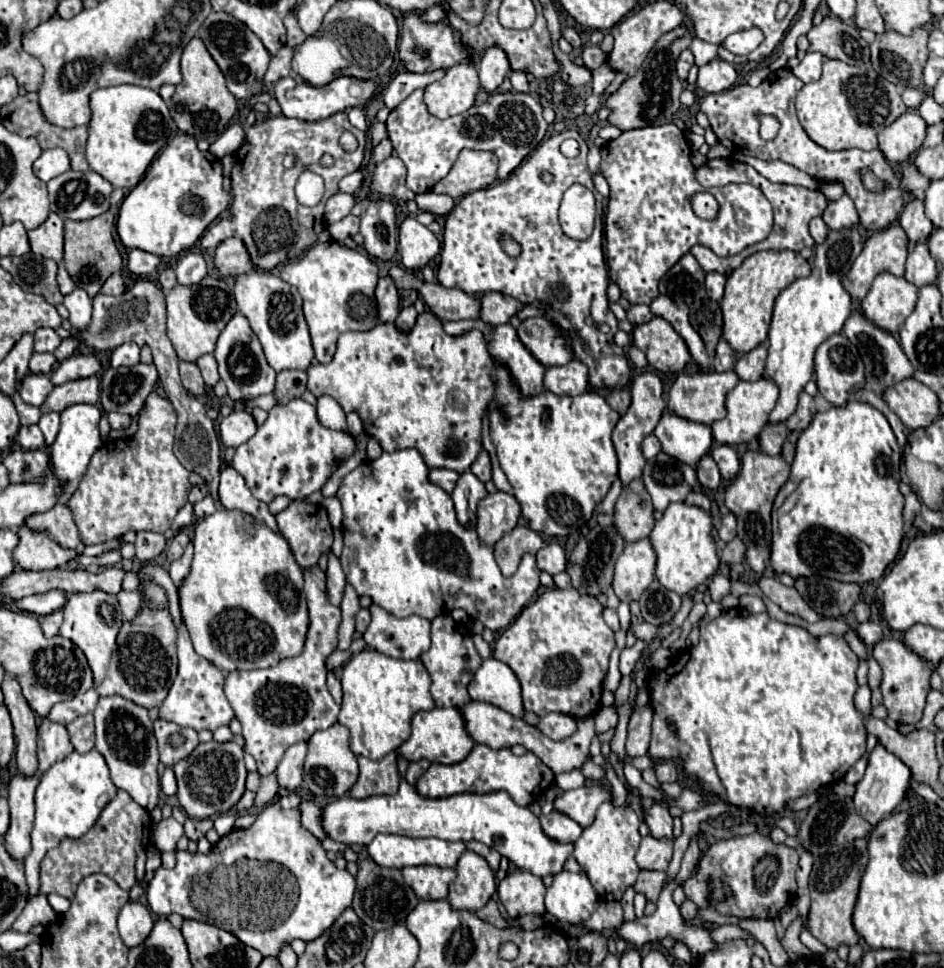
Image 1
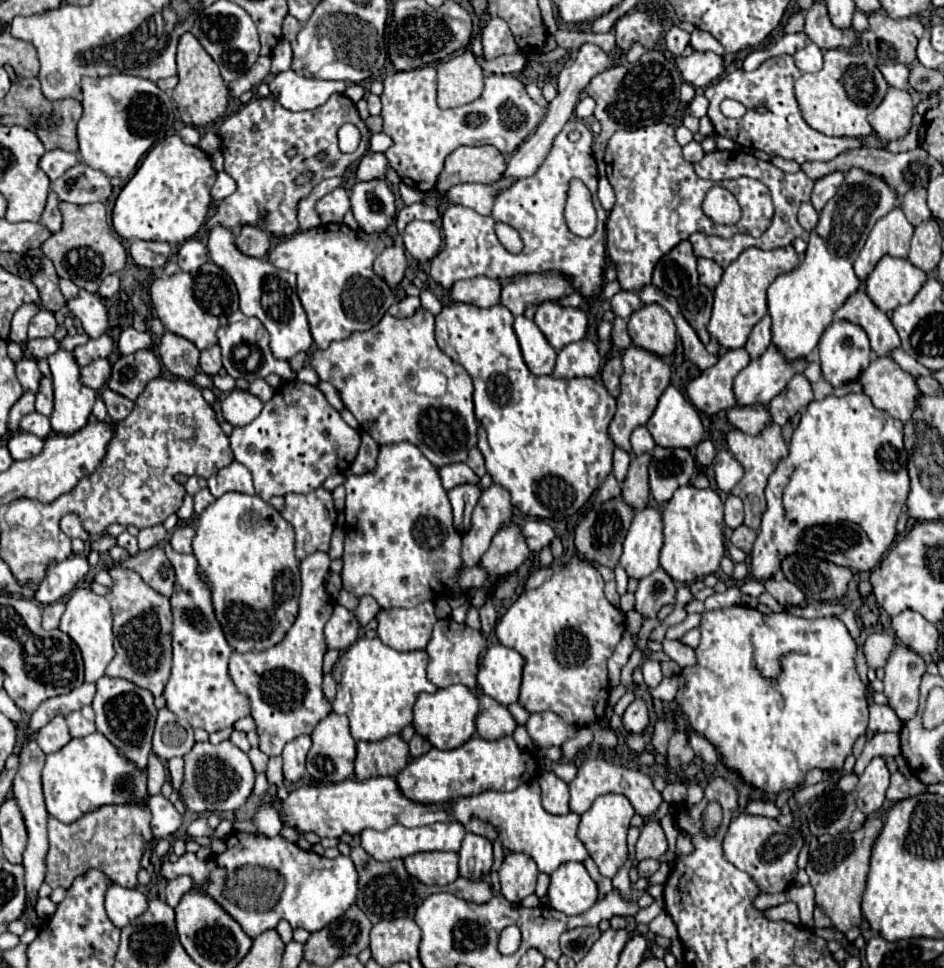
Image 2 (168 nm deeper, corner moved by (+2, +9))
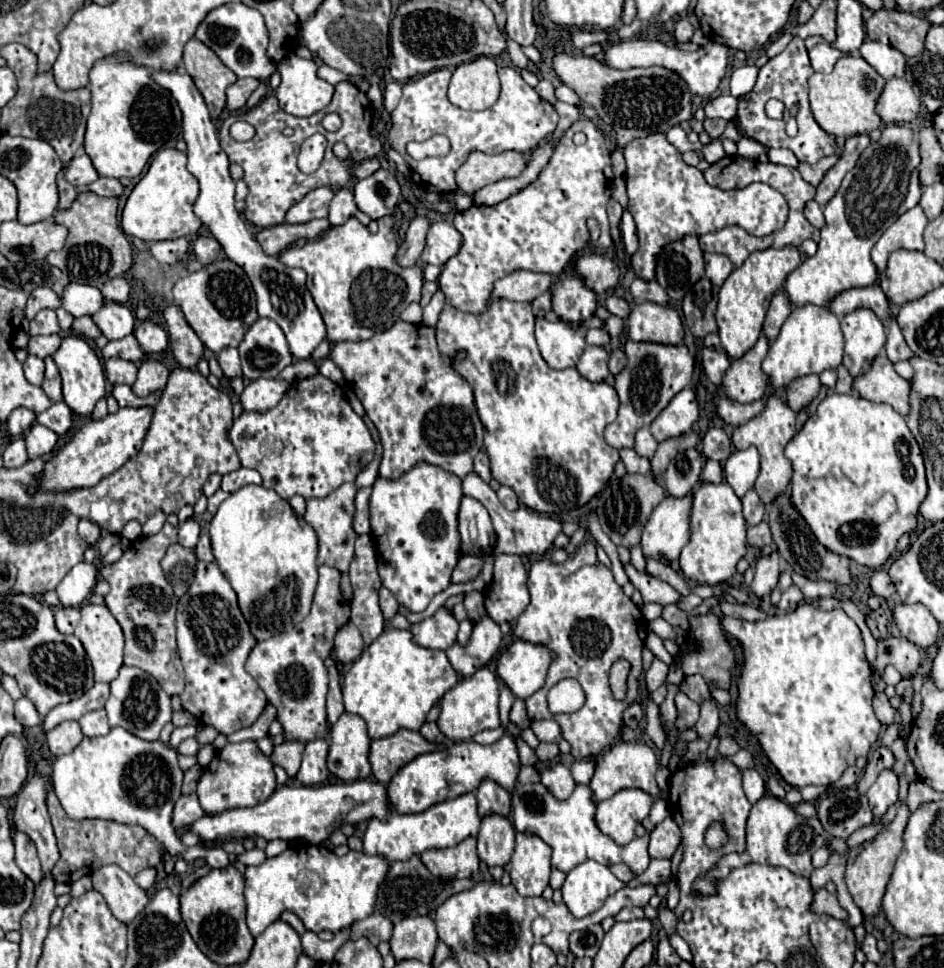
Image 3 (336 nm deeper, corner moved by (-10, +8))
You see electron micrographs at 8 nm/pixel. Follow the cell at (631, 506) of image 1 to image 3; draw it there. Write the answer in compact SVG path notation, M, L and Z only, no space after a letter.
M692 429L690 433L684 433L676 439L662 441L658 445L658 451L656 451L654 459L652 459L652 475L658 477L660 473L664 473L672 457L676 457L680 451L686 451L688 447L696 447L698 441L700 441L700 433L696 429Z

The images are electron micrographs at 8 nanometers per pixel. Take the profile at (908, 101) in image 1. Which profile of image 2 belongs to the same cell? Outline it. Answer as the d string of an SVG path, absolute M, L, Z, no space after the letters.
M892 64L892 66L880 66L880 70L890 86L896 86L900 90L904 90L908 86L908 70L910 70L908 66Z

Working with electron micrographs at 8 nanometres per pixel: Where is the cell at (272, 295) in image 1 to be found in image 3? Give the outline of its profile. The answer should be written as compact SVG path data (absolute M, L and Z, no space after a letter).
M152 71L152 79L160 83L160 87L168 89L172 97L178 101L182 111L182 135L186 141L186 155L188 155L188 171L198 179L200 183L200 195L194 203L194 213L200 217L202 225L210 229L210 233L220 241L222 249L226 251L228 259L232 259L236 265L240 265L246 275L250 277L256 297L258 297L258 315L268 317L280 325L284 331L290 353L296 359L310 359L312 351L326 339L326 325L322 321L322 315L318 307L312 301L310 291L306 289L306 273L302 269L290 269L284 267L278 257L270 257L262 251L260 243L248 233L244 219L236 211L234 195L236 195L236 183L230 177L228 171L228 155L220 147L216 125L208 113L208 107L194 85L194 79L184 73L170 73L170 71Z

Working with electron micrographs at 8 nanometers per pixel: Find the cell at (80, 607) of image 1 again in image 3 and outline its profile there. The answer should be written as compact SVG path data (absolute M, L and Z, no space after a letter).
M84 603L80 607L80 613L82 613L82 619L80 619L74 635L82 641L82 645L86 649L86 655L88 655L92 669L94 669L94 681L110 683L118 675L118 669L122 667L122 653L124 653L122 629L120 629L118 621L112 617L112 613L108 611L106 605Z

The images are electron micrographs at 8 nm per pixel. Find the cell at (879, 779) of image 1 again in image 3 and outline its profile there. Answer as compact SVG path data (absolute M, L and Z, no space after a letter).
M886 769L880 773L880 777L872 783L872 787L866 793L874 817L882 817L888 807L892 807L898 801L898 777L894 771Z

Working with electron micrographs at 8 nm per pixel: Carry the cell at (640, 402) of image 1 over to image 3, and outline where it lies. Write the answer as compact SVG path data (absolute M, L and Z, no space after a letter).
M628 339L624 351L628 363L616 375L616 383L614 383L614 389L620 397L618 417L612 423L608 423L608 427L604 429L604 439L614 449L634 447L634 433L640 427L648 427L658 417L658 413L670 403L670 399L690 385L692 371L694 371L694 357L690 355L684 343L662 345L662 343L648 343L648 341L636 343Z

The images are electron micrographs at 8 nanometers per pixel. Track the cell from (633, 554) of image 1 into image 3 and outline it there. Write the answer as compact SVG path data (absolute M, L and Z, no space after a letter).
M666 497L650 515L644 533L642 533L642 551L646 557L660 559L660 555L668 557L670 561L678 561L682 547L690 539L690 507L692 507L692 497Z

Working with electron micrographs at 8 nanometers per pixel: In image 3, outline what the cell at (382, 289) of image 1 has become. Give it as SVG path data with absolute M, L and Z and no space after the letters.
M416 215L406 231L406 239L398 249L398 263L404 267L410 267L414 263L420 261L420 253L424 249L424 241L426 241L426 233L428 233L430 221L422 215Z

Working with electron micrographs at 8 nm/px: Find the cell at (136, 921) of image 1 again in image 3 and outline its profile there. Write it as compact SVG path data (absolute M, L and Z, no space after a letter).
M118 865L98 867L92 875L92 889L96 889L108 903L114 917L130 923L148 903L144 889Z

